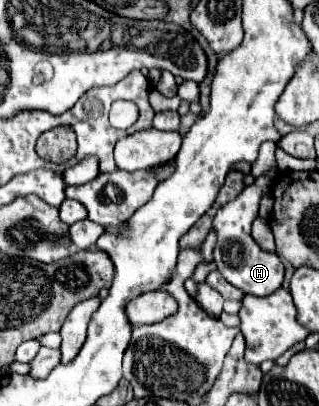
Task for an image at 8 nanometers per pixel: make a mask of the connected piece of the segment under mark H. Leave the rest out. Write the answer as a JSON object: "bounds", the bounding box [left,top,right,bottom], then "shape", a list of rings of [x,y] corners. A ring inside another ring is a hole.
{"bounds":[213,175,285,297],"shape":[[[265,175],[257,177],[255,183],[247,185],[235,201],[223,205],[213,221],[213,227],[215,227],[217,237],[219,237],[215,251],[213,251],[213,257],[215,257],[219,273],[233,287],[241,289],[247,295],[257,295],[257,297],[265,297],[265,295],[271,295],[273,291],[277,291],[281,287],[283,275],[285,275],[285,267],[283,267],[281,259],[275,253],[267,253],[267,251],[259,249],[259,245],[251,237],[251,223],[257,217],[259,199],[269,185],[271,185],[269,177],[265,177]]]}

